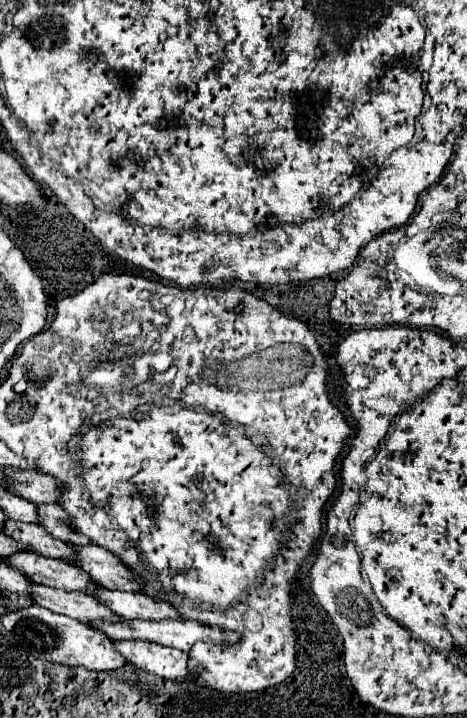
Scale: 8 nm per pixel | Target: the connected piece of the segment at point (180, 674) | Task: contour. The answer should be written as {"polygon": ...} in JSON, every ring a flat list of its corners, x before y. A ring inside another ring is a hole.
{"polygon":[[116,640,116,650,136,668,158,674,166,680,194,678,188,668,188,654,170,646,142,642,142,640]]}

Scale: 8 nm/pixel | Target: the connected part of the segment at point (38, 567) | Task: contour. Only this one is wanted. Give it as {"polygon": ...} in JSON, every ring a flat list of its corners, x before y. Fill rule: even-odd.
{"polygon":[[22,552,16,554,16,558,4,558,4,562,10,562,12,566,26,570,26,574,34,578,34,582,44,586,52,586,68,592,78,590,86,594,92,594,94,590,100,588,80,566,58,562,54,558,46,558,36,552]]}

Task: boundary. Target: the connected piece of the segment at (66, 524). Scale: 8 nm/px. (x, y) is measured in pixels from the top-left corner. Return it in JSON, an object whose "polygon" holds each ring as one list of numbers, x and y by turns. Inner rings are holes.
{"polygon":[[40,504,38,510,38,518,40,524,50,530,50,534,54,534,54,538,62,538,64,542,70,542,74,546,86,546,92,540,88,536,84,536,82,532,78,532,72,524,70,524,70,514,64,512,60,506,50,506,50,504]]}

